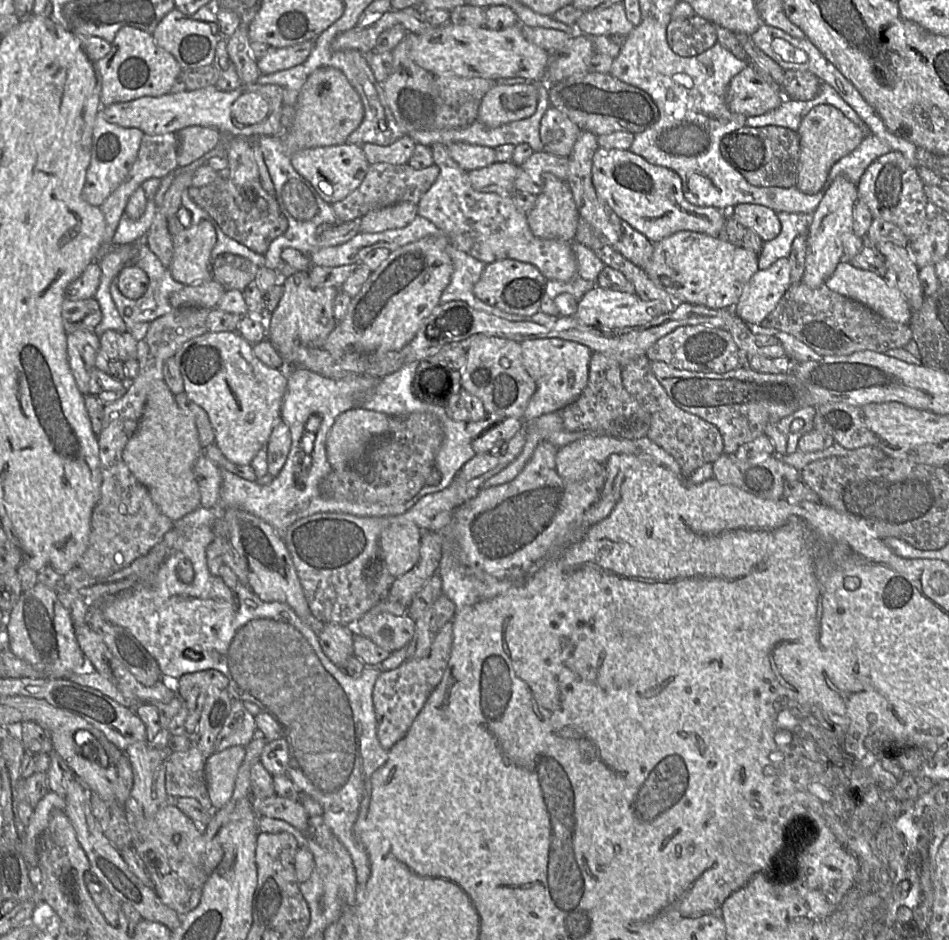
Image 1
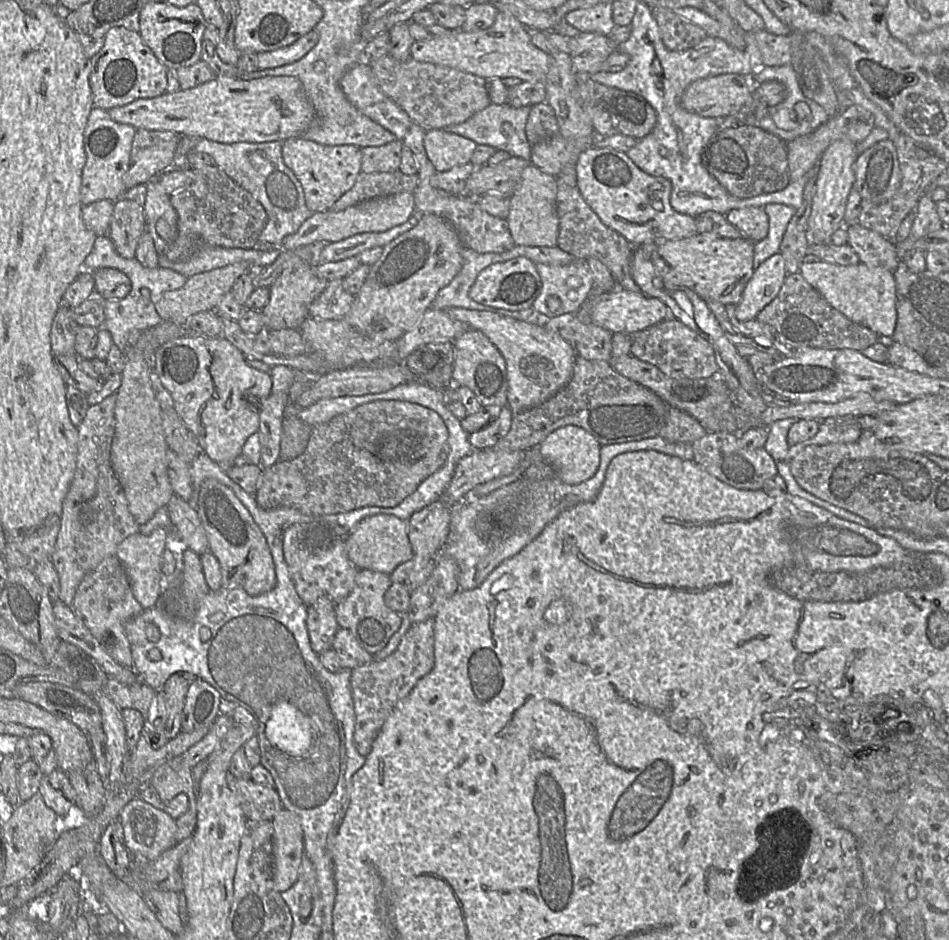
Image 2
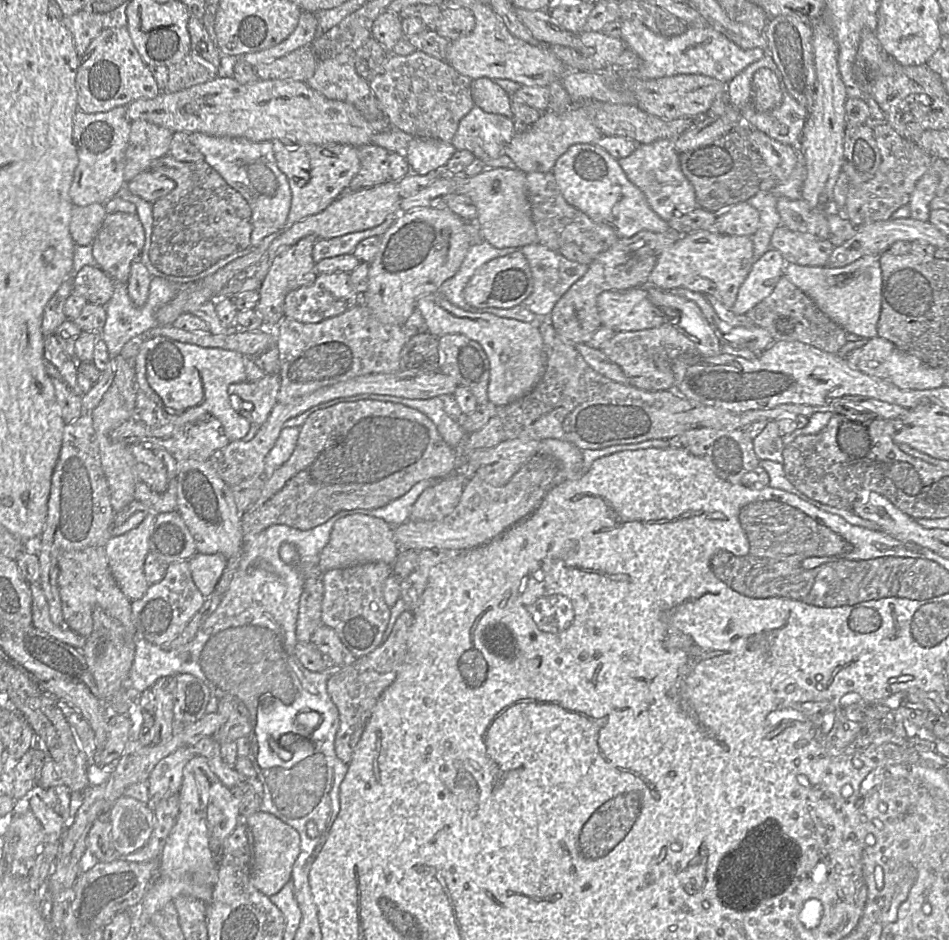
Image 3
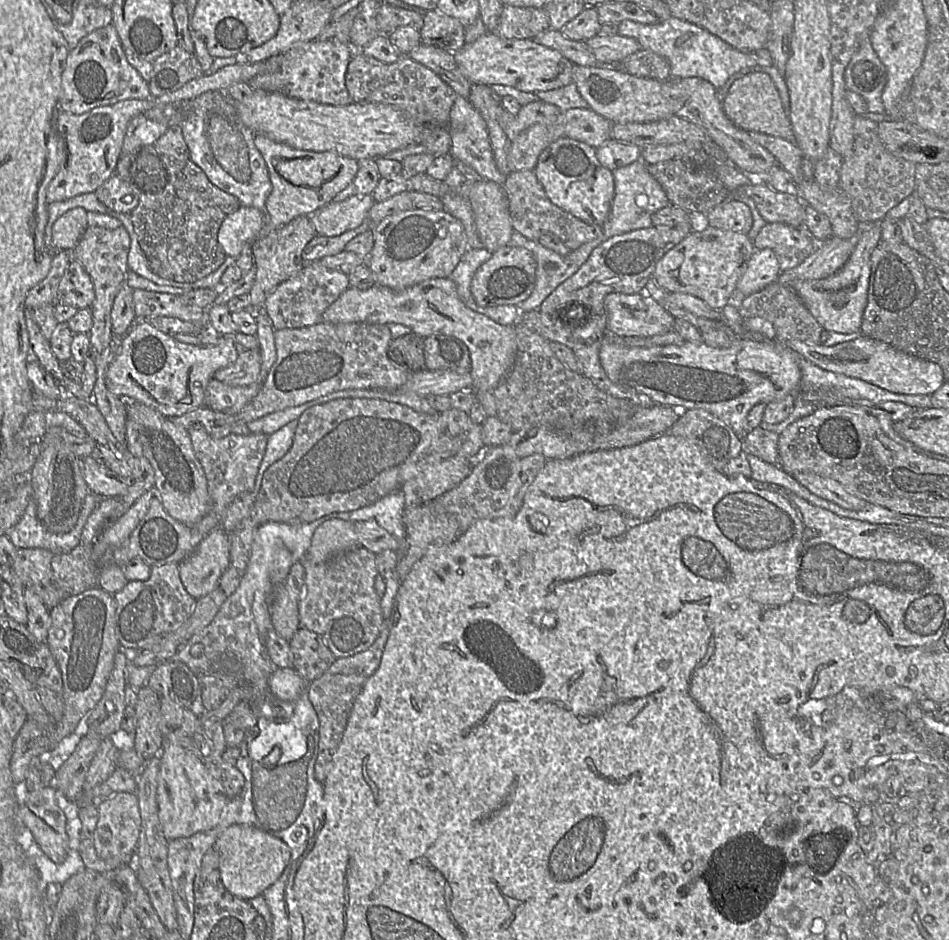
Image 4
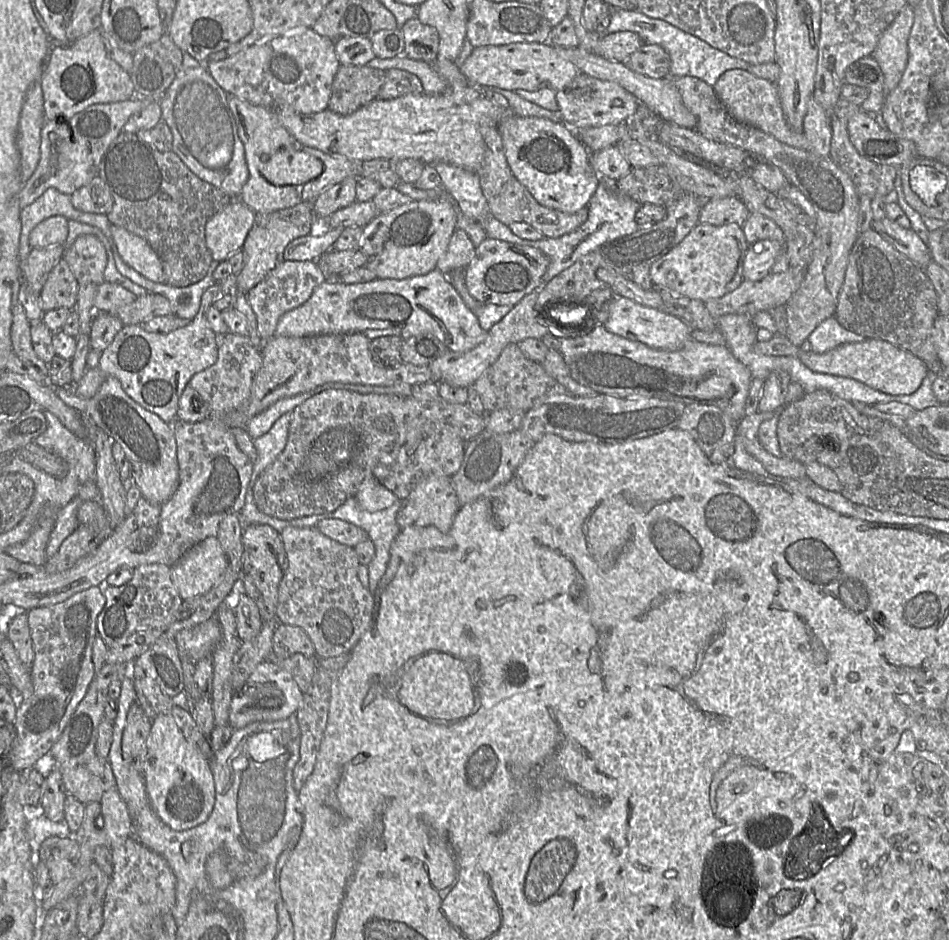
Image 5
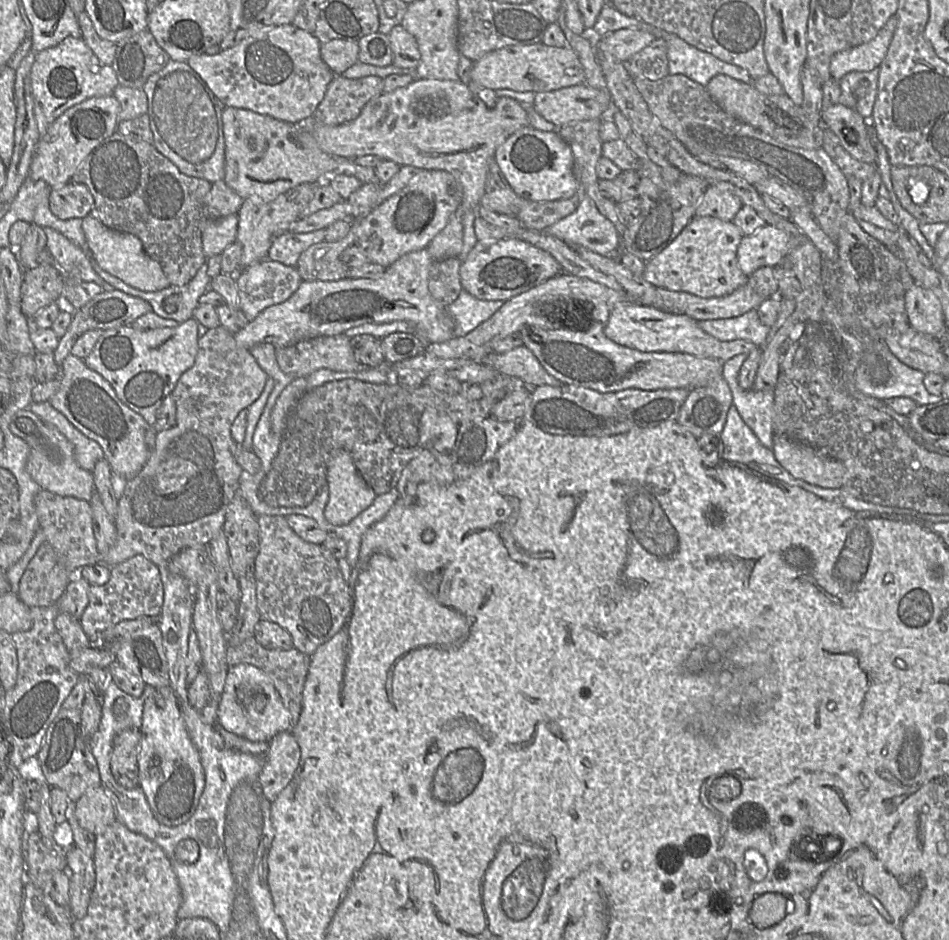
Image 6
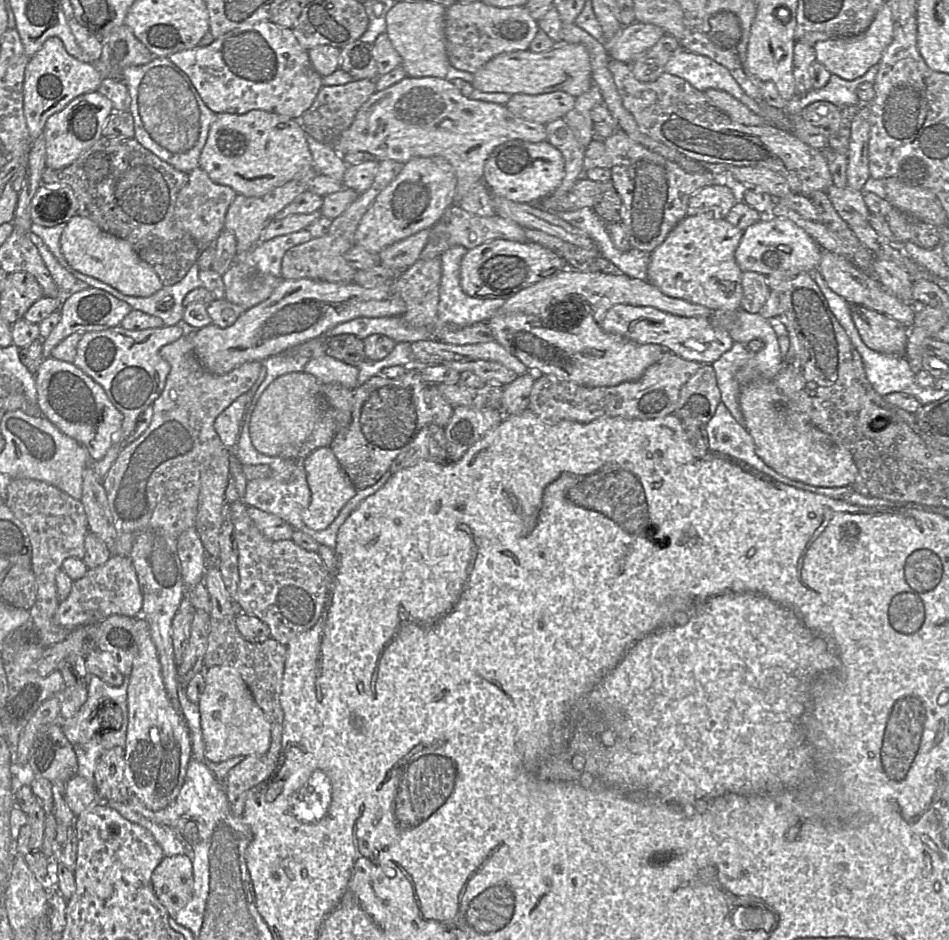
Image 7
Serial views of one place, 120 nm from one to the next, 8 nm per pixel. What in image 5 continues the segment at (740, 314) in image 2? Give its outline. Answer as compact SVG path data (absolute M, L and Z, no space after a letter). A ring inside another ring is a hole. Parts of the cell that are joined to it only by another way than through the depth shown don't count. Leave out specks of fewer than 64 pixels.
M759 240L749 245L743 263L743 280L759 281L769 275L782 251L783 244L775 240Z

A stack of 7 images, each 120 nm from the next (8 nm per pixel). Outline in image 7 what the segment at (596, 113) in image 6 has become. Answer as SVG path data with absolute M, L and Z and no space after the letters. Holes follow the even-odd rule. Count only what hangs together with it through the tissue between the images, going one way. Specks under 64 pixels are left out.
M561 91L546 94L514 94L506 108L515 116L546 125L565 115L574 107L576 97Z

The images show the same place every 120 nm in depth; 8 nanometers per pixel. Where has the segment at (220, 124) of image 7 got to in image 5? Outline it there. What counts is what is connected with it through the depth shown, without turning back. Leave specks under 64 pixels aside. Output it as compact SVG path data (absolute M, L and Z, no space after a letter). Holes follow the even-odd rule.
M228 94L230 110L243 143L249 172L240 193L240 201L257 215L293 207L304 201L314 201L320 193L346 177L361 177L362 161L327 154L301 144L268 109L252 105Z

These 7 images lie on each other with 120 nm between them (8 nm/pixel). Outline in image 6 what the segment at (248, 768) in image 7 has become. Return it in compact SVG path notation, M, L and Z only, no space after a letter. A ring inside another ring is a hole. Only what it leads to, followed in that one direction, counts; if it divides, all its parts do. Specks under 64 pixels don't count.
M291 729L273 737L269 742L265 764L259 777L267 798L276 798L291 782L300 759L300 747Z

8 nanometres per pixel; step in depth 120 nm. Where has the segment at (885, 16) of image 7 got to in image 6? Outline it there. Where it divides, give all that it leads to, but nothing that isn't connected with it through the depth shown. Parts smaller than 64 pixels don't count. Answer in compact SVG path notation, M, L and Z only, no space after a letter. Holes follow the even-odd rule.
M892 16L871 41L835 54L830 63L832 78L839 81L851 72L870 72L879 68L897 27Z

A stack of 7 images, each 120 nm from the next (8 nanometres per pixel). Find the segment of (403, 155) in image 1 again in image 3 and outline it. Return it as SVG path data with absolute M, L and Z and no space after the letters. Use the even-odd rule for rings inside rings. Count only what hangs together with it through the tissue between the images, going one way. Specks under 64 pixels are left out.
M373 143L360 147L360 170L352 179L347 191L370 188L389 181L388 156L388 150Z

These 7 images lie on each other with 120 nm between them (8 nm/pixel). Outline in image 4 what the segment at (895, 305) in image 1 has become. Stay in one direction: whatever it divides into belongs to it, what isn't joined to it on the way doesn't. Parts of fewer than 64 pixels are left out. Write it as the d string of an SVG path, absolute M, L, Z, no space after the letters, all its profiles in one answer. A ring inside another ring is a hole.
M874 222L874 226L861 233L849 260L837 272L826 278L797 280L789 285L824 330L846 334L860 332L868 302L871 254L880 240L880 225Z

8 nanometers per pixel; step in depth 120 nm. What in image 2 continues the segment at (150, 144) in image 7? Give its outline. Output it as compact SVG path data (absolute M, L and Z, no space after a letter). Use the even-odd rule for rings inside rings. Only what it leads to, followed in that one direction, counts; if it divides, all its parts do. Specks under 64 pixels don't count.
M202 138L196 140L194 147L195 151L210 155L215 166L263 206L267 222L258 241L273 243L276 245L273 250L279 250L284 238L296 233L303 222L313 214L306 206L301 183L283 162L282 142L221 143Z

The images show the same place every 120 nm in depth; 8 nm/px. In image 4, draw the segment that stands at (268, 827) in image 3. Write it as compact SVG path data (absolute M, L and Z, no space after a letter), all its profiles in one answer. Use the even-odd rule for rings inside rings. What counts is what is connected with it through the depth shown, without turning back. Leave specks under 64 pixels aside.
M233 824L212 846L219 854L219 870L225 888L233 895L252 899L275 883L291 862L291 849L280 838L252 825Z

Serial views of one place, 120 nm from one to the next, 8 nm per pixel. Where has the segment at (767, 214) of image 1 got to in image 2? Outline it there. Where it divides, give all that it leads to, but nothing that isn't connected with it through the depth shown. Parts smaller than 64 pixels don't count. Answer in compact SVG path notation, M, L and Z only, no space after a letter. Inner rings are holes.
M761 207L732 209L725 214L726 220L735 226L744 237L753 242L764 239L769 231L768 216Z

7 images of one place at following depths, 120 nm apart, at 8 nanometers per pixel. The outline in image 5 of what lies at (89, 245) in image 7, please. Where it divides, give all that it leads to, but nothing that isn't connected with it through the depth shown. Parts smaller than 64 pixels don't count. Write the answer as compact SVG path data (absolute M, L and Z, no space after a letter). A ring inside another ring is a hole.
M113 224L110 234L119 256L129 267L150 281L167 283L159 256L144 238Z

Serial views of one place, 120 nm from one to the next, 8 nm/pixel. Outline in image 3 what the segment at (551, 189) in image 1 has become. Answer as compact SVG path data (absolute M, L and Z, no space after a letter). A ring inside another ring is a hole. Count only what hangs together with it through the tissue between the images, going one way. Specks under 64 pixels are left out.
M494 168L486 169L471 177L461 175L455 178L457 183L456 193L468 196L476 206L477 216L475 223L482 240L498 249L521 248L529 244L538 243L527 198L526 175L526 173L518 169Z

